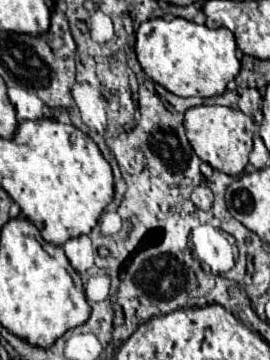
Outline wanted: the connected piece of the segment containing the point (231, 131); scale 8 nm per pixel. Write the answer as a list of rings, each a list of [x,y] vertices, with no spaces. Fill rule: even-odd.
[[[218,105],[192,107],[184,115],[184,129],[196,155],[210,167],[236,177],[248,165],[248,155],[252,151],[254,123],[242,111],[230,109],[230,107],[218,107]]]

